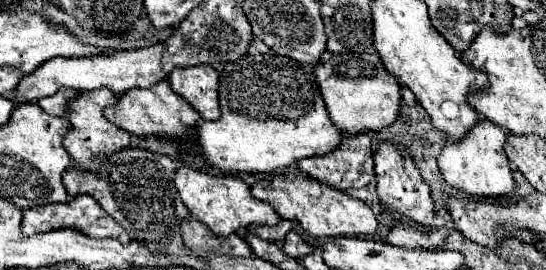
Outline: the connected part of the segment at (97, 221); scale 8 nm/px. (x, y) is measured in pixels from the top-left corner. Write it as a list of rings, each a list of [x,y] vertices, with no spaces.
[[[77,195],[67,203],[51,203],[51,205],[43,205],[43,207],[33,207],[33,209],[25,209],[23,211],[23,223],[21,223],[21,231],[25,235],[35,235],[35,233],[45,233],[45,231],[53,231],[53,229],[61,229],[61,227],[71,227],[71,229],[79,229],[89,237],[97,237],[97,239],[115,239],[123,245],[131,243],[131,237],[117,225],[117,221],[113,221],[103,209],[101,205],[97,205],[97,201],[93,201],[93,197],[89,195]]]

